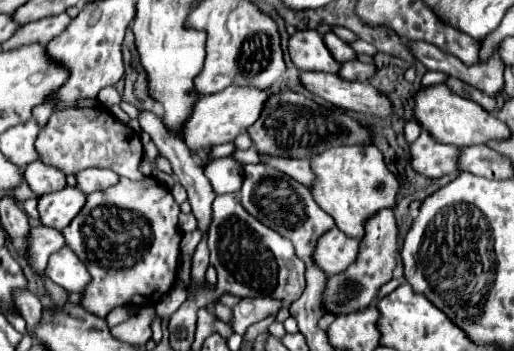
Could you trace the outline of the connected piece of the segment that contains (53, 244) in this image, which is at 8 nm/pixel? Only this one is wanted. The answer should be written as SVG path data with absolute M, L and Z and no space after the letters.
M48 226L32 228L26 236L26 262L34 274L42 274L50 254L64 246L64 236Z

